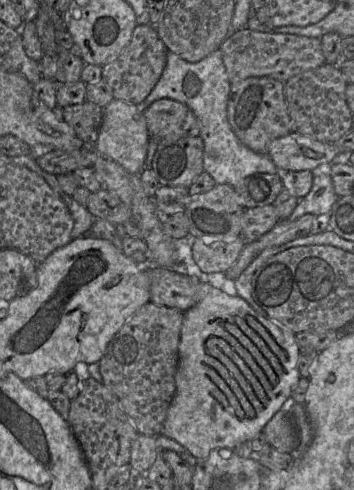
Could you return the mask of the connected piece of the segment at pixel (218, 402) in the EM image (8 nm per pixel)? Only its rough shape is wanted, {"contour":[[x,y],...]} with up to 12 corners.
{"contour":[[201,282],[161,434],[252,440],[301,378],[296,334]]}

